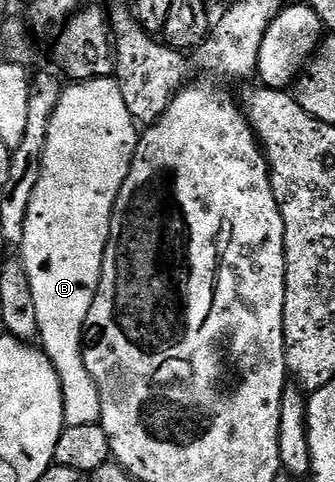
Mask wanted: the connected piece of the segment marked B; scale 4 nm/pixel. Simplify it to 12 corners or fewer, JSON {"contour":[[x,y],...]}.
{"contour":[[61,89],[18,258],[65,426],[97,424],[84,325],[138,123]]}

